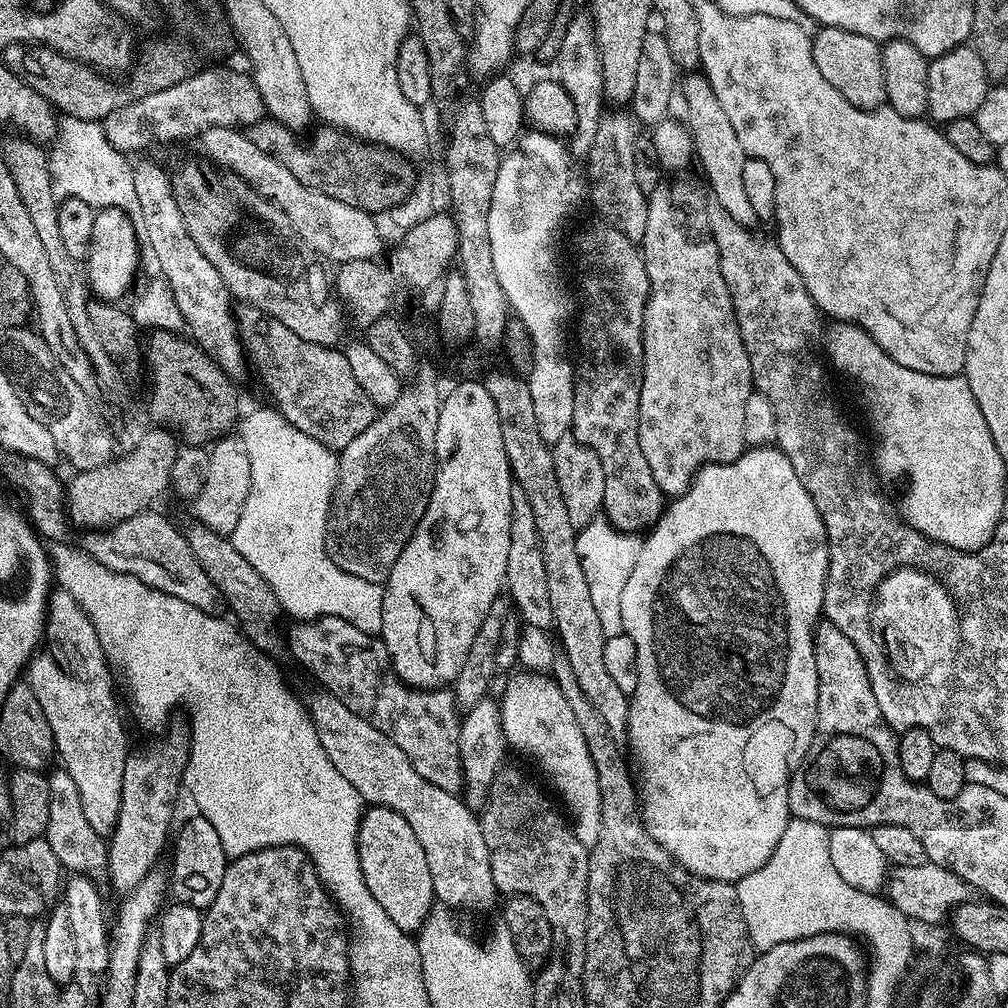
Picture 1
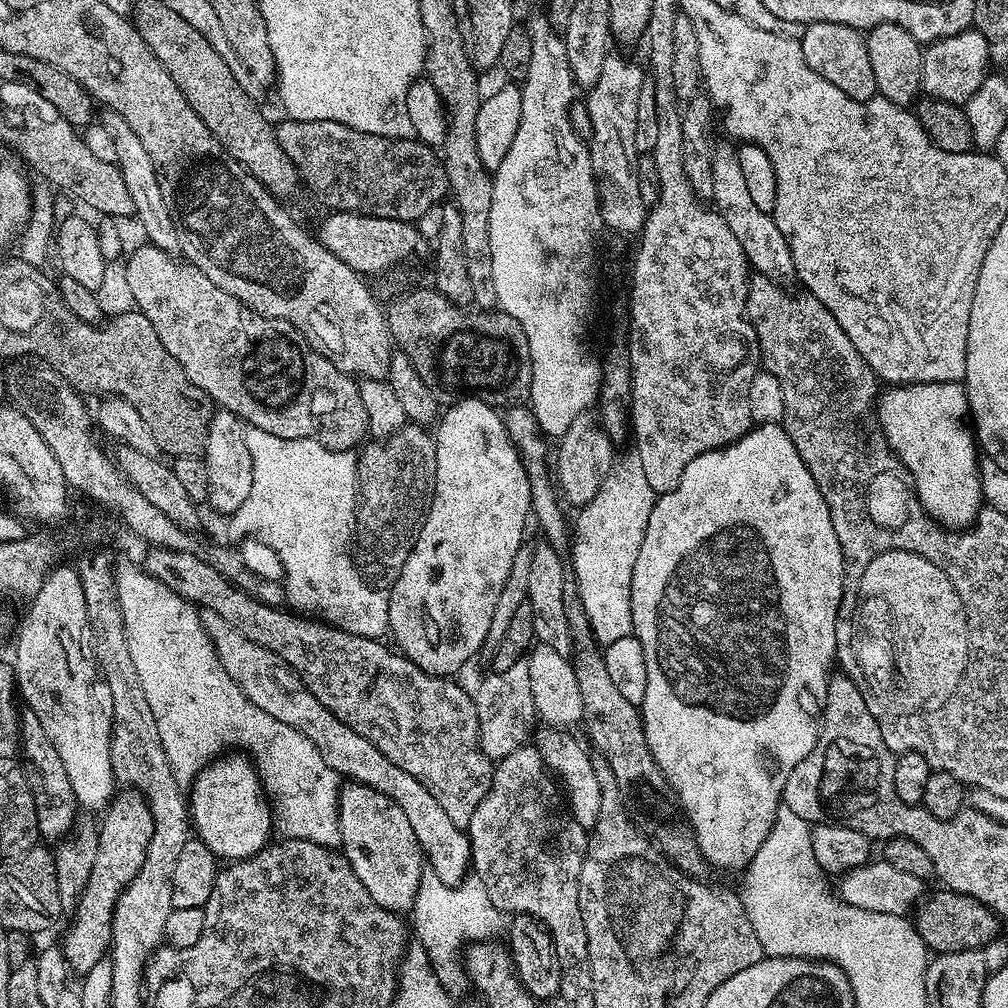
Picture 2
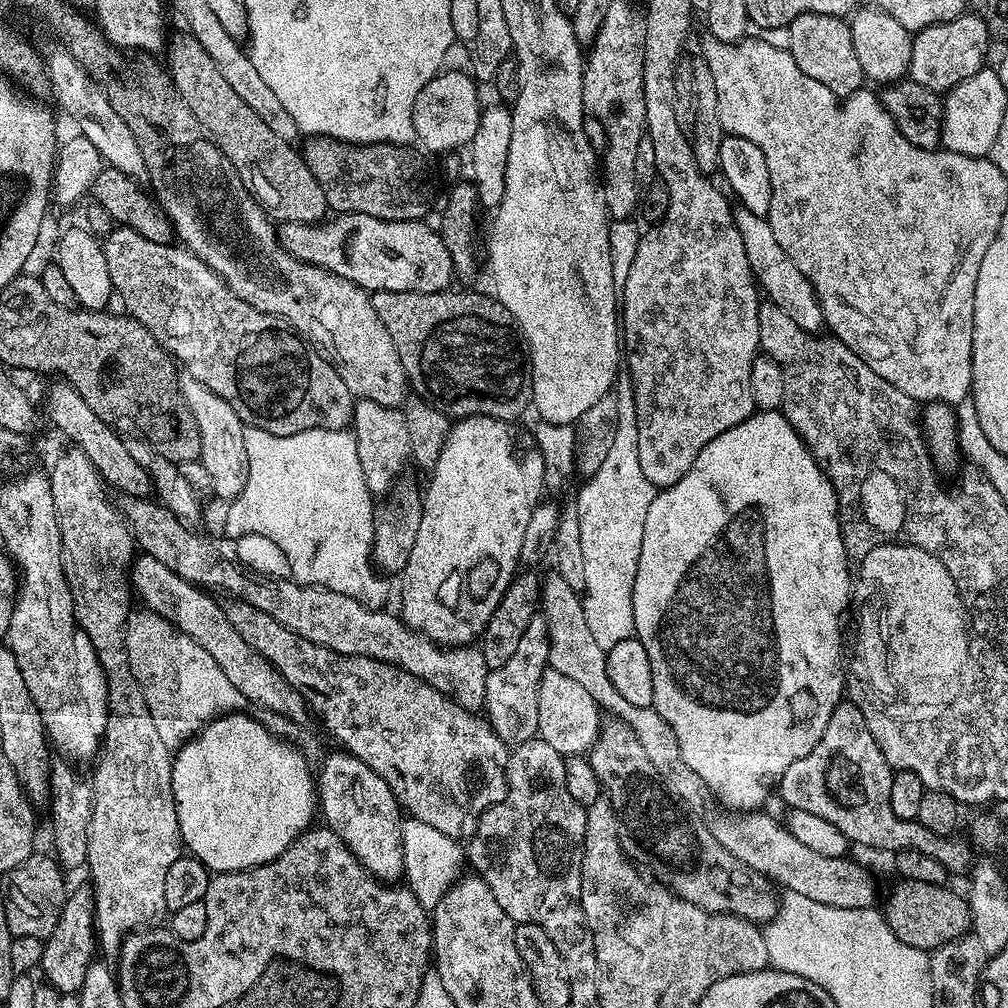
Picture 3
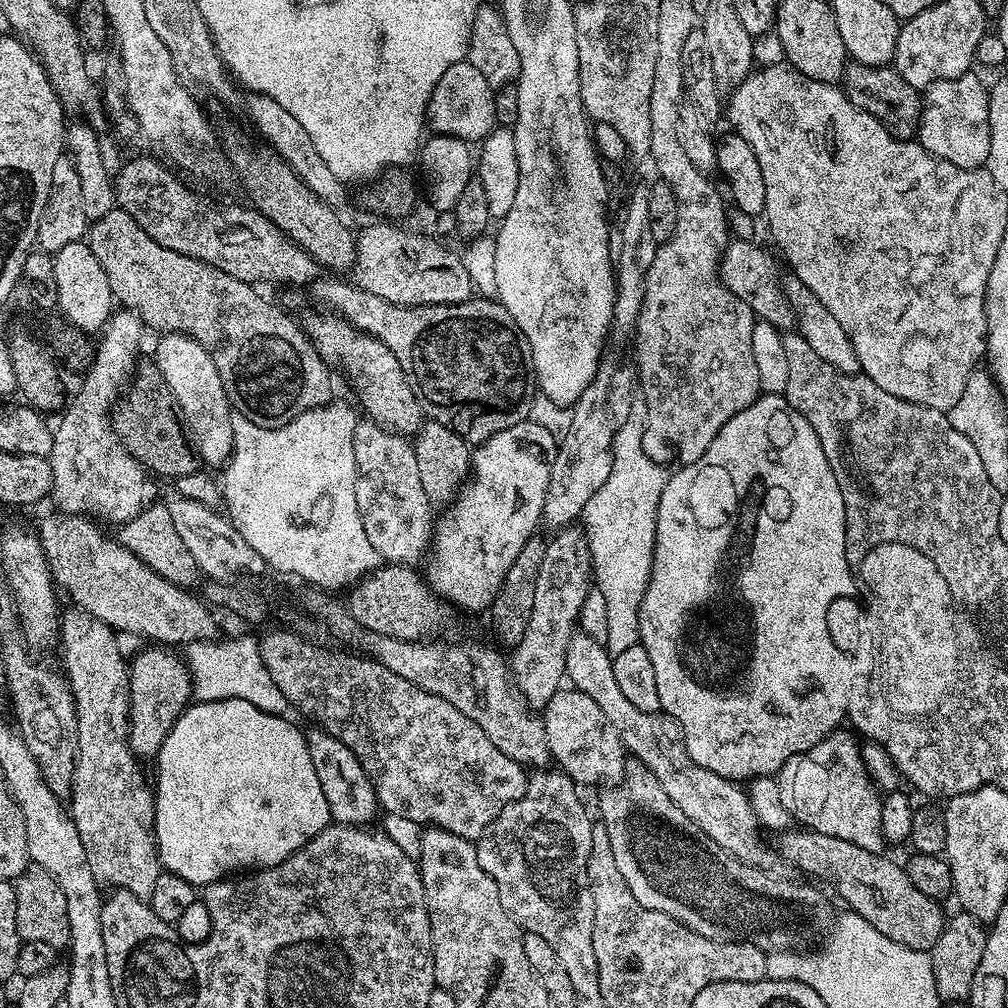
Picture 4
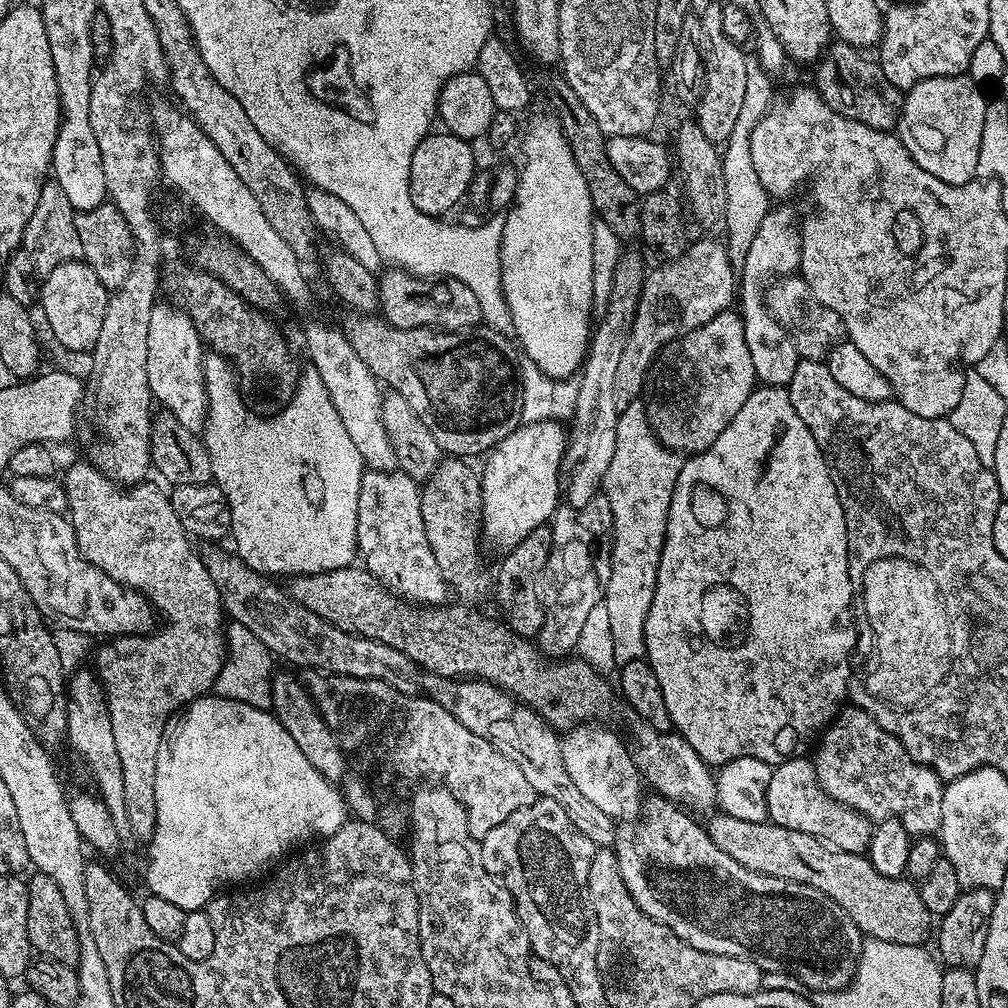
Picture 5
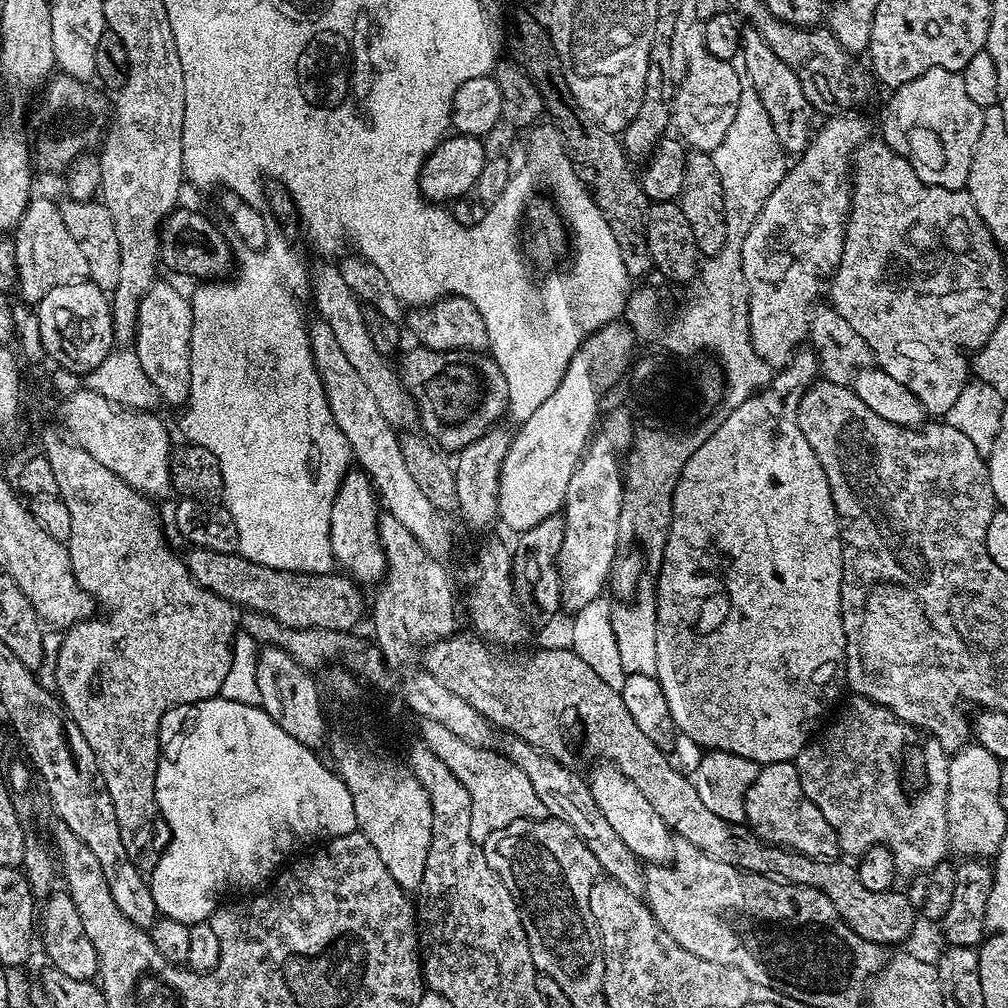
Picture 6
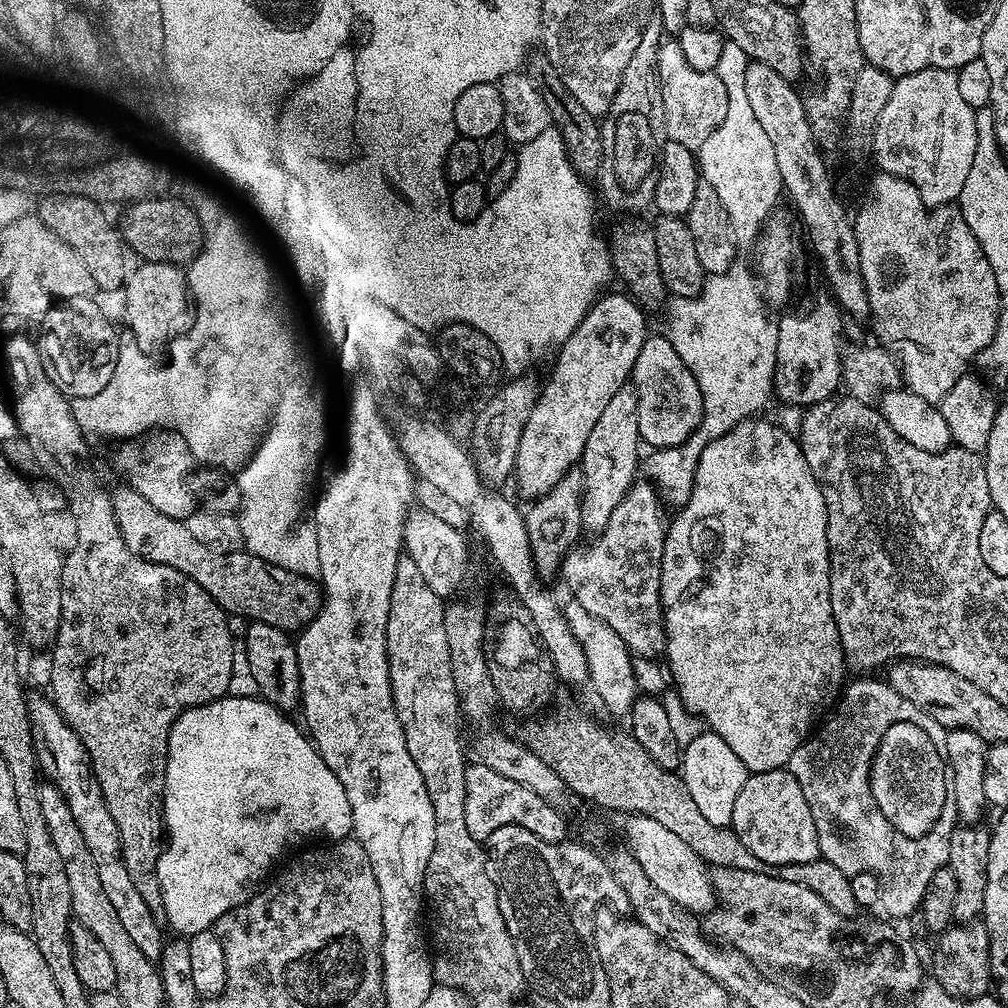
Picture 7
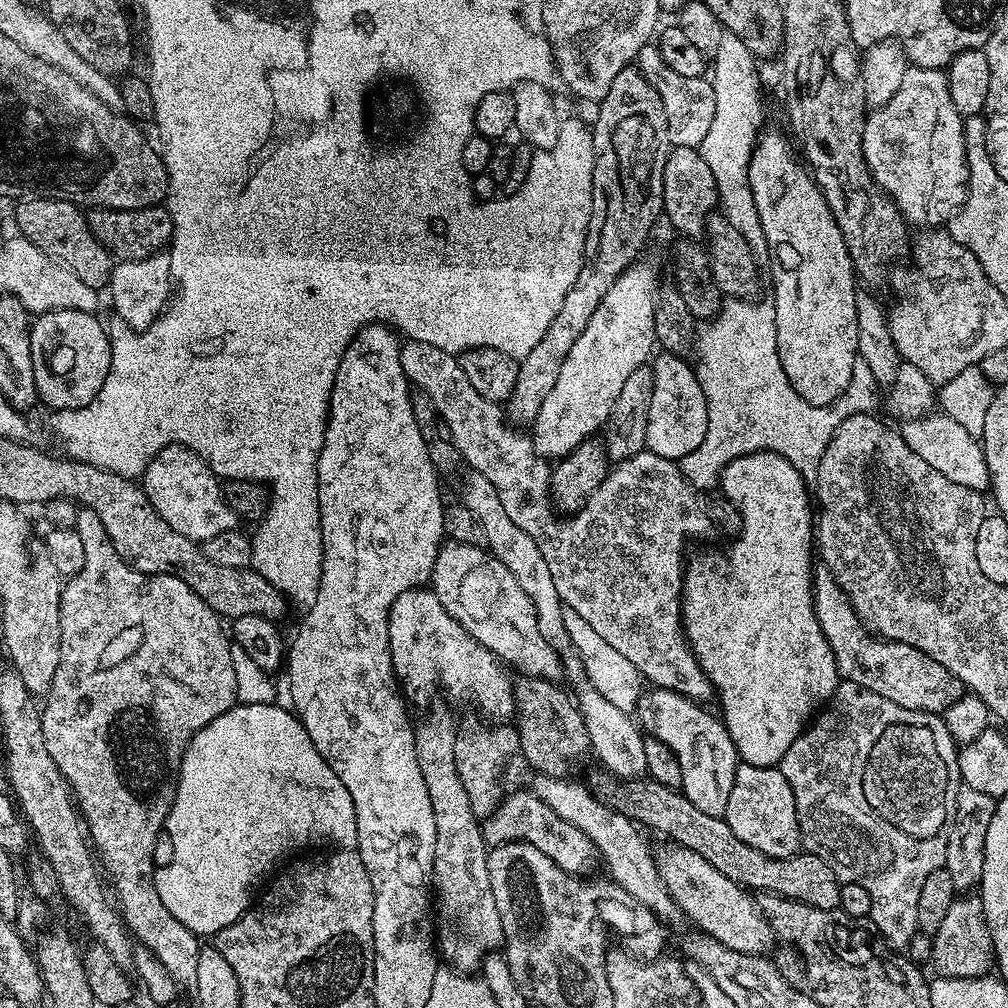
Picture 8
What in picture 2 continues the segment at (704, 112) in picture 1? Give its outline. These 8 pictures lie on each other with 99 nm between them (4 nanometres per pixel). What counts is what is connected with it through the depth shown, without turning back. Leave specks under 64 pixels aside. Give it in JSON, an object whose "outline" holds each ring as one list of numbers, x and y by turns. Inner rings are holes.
{"outline":[[717,143,714,154,714,194,711,203,717,212,730,226,730,234,738,238,742,250,746,254,749,265,759,275,777,282,788,282,795,277,794,258,790,254,790,246,786,246,786,238,782,238,782,230,778,230,776,220,767,212,758,210,758,205,746,190,746,182,742,175,742,165,736,160,736,148,731,143]]}

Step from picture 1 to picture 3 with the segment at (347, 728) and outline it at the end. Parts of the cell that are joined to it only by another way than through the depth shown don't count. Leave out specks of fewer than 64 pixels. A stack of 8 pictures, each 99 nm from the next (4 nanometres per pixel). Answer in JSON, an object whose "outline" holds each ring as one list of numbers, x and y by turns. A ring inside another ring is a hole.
{"outline":[[143,554,135,557,130,568,130,584,136,587,140,600,145,609,164,616,172,623,176,631,194,638,206,654,212,652,213,657,223,665,224,672,230,678,230,686,238,690,248,699,249,705,265,708,277,712,295,724,303,725,304,715,309,715,310,709,304,703,302,694,282,678,282,674,258,650,254,650,246,642,242,642,242,634,230,626,230,618,226,618,224,604,216,601,215,595,209,594,205,589,184,580,177,572,170,570,170,566,162,566,158,558]]}

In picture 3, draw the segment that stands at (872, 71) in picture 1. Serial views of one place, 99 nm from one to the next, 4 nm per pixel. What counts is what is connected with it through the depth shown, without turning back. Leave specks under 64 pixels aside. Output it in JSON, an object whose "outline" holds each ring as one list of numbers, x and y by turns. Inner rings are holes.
{"outline":[[813,12,798,14,788,23,786,35,786,47,794,62,798,62,798,70,802,70,802,74,810,74,814,82,822,82,822,86,826,86,826,90,830,90,835,96,843,98,865,87,862,65,854,54,854,42,850,39,847,19]]}

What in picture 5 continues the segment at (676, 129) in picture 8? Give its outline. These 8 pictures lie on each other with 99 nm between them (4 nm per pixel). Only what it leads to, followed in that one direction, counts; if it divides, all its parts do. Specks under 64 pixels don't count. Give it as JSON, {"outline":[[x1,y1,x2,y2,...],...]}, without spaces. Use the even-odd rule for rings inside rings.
{"outline":[[714,2,699,17,698,36,702,41,704,57,704,90,698,97,700,105,696,108,694,119,696,125,717,146,723,145,730,138,734,126,738,122,738,114,742,114,742,106,746,102,746,78,750,71,748,60,744,57,744,48,730,38,726,38,726,30,722,30,722,8]]}

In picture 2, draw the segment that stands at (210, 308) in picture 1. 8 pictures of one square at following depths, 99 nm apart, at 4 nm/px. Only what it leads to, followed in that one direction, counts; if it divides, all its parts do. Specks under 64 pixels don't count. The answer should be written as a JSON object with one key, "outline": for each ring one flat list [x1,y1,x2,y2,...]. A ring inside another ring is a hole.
{"outline":[[112,114,109,117,106,127,116,143,116,164,126,182,126,190,130,190,130,198,134,198,135,219,140,219,140,224,148,235,145,236,147,243,156,245,164,252,175,253,178,248,178,229,166,206,166,198,162,198,162,186,158,186,158,174,154,162,150,162,150,153,142,147,142,142,138,142,138,134,130,130,121,116]]}

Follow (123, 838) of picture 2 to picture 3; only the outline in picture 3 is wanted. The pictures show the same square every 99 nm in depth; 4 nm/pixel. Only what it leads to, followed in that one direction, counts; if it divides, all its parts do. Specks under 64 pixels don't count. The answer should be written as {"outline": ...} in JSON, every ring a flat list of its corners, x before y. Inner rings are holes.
{"outline":[[84,886,77,892,69,891,64,901,64,909,58,918,58,926,44,940,40,959,39,975,44,975,43,983,60,994,79,993,82,982,86,980,86,970,94,963,98,952,98,933,96,931,96,897,91,887]]}

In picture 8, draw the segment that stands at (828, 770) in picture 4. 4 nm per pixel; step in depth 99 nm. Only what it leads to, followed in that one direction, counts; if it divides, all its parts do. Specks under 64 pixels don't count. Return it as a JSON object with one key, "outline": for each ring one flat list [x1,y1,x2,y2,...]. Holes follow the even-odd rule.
{"outline":[[737,763,734,786,730,786,730,802,726,802,722,819,738,838,742,838,742,842,746,842,746,846,754,846,754,850,770,858,787,858,801,851,794,790,779,767,763,768]]}

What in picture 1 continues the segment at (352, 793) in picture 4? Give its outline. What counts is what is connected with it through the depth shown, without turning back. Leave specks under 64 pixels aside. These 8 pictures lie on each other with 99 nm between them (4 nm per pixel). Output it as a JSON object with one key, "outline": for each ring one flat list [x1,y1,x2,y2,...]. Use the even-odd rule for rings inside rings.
{"outline":[[372,806,360,817,360,829,356,837,358,858,370,894,378,898,382,910,390,914,398,930,409,934,419,933,437,898,434,882,430,882,430,866,422,851,422,842,418,842,414,830,410,830,410,822,406,822,406,818,394,810]]}

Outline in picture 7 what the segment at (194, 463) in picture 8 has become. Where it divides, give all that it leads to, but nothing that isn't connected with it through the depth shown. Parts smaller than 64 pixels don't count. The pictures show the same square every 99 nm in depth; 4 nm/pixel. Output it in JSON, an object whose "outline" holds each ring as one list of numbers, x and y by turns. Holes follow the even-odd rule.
{"outline":[[153,430,145,435,129,438,119,445,116,468,124,475,123,483,138,490,150,506,170,518,187,521,197,511,196,496,192,492,190,477,194,471,194,450,171,430]]}

